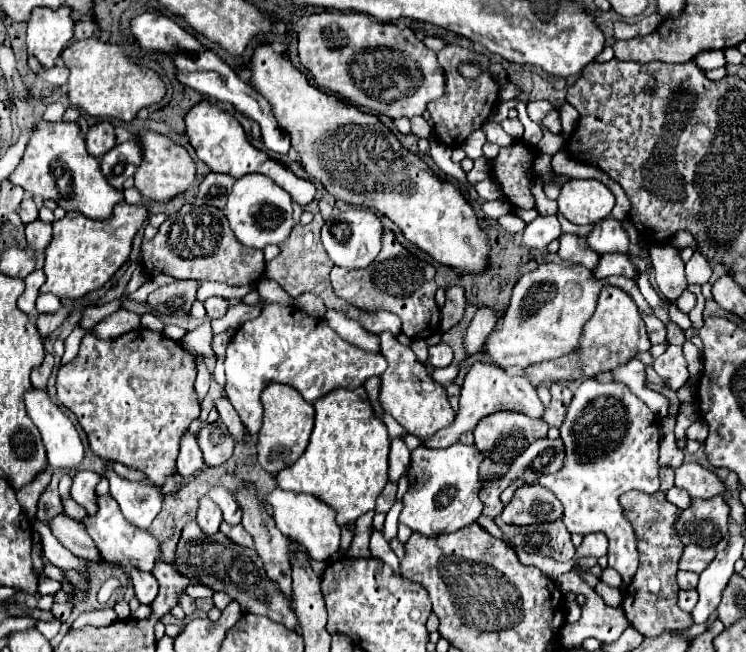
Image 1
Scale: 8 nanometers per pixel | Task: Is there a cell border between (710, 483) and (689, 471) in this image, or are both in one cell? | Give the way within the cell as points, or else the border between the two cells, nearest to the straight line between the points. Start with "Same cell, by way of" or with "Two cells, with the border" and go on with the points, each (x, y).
Same cell, by way of (703, 473)

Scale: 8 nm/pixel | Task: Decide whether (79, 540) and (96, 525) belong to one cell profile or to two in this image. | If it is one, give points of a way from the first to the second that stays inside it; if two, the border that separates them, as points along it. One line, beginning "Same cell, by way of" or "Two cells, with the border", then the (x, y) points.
Two cells, with the border (80, 522), (81, 525), (86, 527), (87, 533), (94, 541), (103, 563)

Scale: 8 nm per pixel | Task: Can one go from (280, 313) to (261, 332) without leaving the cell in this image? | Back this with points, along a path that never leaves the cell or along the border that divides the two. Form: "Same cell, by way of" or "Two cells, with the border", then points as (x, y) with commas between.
Same cell, by way of (272, 323)

